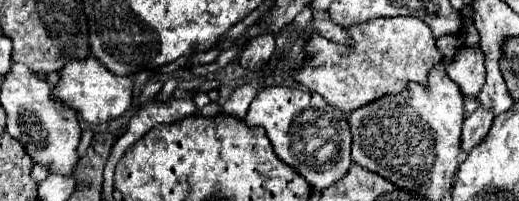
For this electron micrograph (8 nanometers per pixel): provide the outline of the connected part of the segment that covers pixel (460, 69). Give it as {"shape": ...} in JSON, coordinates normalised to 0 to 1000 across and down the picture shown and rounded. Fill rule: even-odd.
{"shape":[[[888,219],[877,279],[861,308],[861,378],[888,438],[892,478],[919,488],[927,418],[934,408],[934,269],[923,229]]]}

